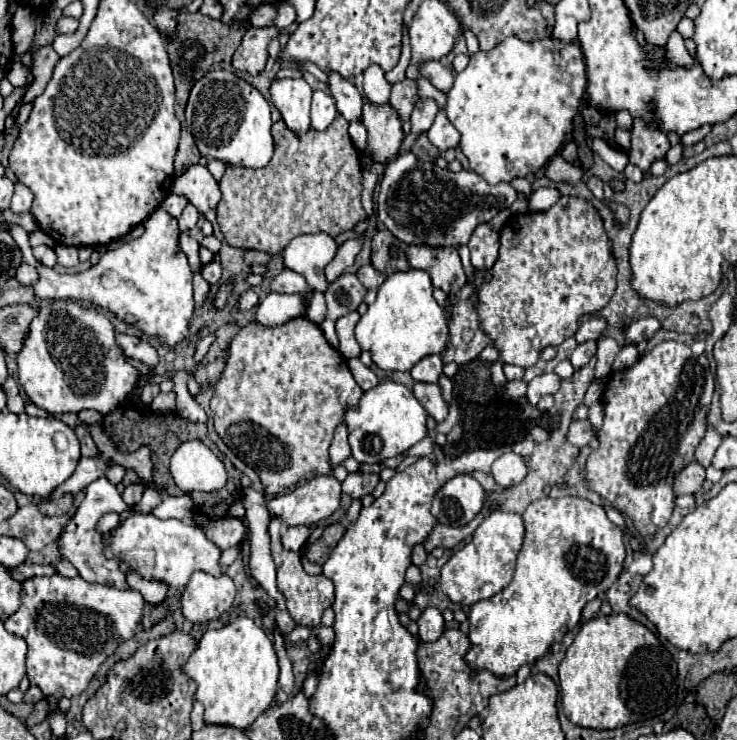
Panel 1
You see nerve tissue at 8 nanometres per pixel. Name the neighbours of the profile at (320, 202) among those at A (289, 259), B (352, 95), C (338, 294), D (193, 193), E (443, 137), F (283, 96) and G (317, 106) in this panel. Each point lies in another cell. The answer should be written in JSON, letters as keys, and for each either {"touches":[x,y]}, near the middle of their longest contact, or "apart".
{"A":{"touches":[307,233]},"B":{"touches":[343,117]},"C":"apart","D":{"touches":[221,195]},"E":"apart","F":{"touches":[293,131]},"G":{"touches":[325,128]}}

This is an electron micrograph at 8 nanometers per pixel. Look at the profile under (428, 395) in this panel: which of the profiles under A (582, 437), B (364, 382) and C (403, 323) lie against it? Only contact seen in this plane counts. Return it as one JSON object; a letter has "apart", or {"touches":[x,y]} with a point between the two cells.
{"A":"apart","B":"apart","C":{"touches":[426,382]}}

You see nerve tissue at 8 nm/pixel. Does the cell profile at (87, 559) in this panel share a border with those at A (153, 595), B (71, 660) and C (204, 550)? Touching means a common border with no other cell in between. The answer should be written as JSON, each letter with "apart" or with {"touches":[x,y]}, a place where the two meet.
{"A":{"touches":[126,580]},"B":{"touches":[101,584]},"C":{"touches":[104,551]}}

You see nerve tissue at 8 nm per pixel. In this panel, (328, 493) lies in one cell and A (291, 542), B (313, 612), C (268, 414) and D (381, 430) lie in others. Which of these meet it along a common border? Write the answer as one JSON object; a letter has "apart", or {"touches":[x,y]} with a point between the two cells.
{"A":{"touches":[300,524]},"B":{"touches":[281,520]},"C":{"touches":[314,476]},"D":"apart"}

